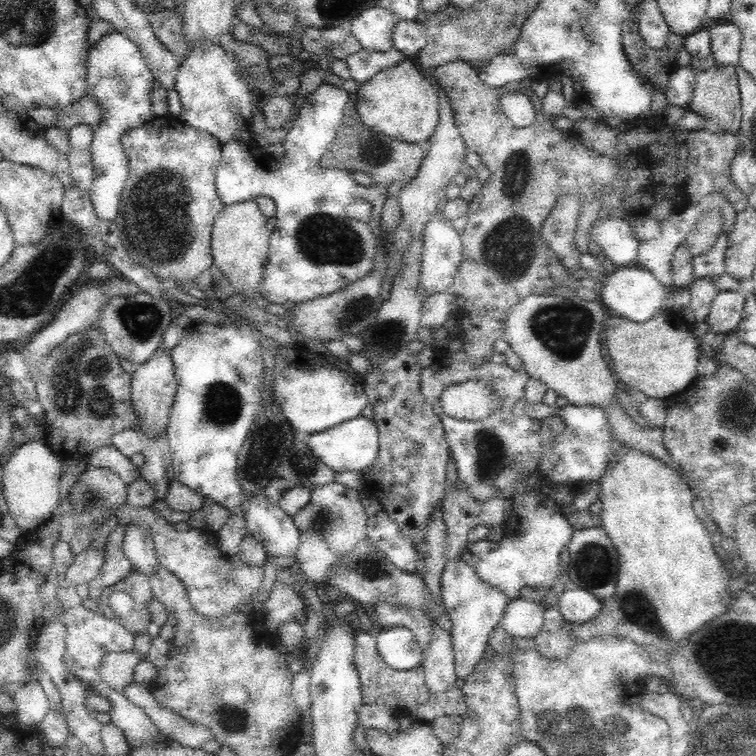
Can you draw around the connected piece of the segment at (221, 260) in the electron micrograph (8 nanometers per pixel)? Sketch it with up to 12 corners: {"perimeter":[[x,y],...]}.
{"perimeter":[[252,200],[225,205],[213,264],[254,300],[271,231]]}

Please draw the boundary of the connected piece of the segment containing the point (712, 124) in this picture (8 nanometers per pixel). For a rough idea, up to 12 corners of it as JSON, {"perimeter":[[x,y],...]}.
{"perimeter":[[692,57],[694,98],[676,125],[737,135],[738,65]]}

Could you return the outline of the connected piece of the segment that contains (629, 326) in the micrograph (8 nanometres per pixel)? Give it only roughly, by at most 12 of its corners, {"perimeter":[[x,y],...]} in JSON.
{"perimeter":[[668,310],[604,334],[622,388],[666,400],[699,376],[692,326]]}

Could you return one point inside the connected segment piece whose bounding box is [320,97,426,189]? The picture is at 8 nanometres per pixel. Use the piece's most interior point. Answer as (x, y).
(357, 147)

